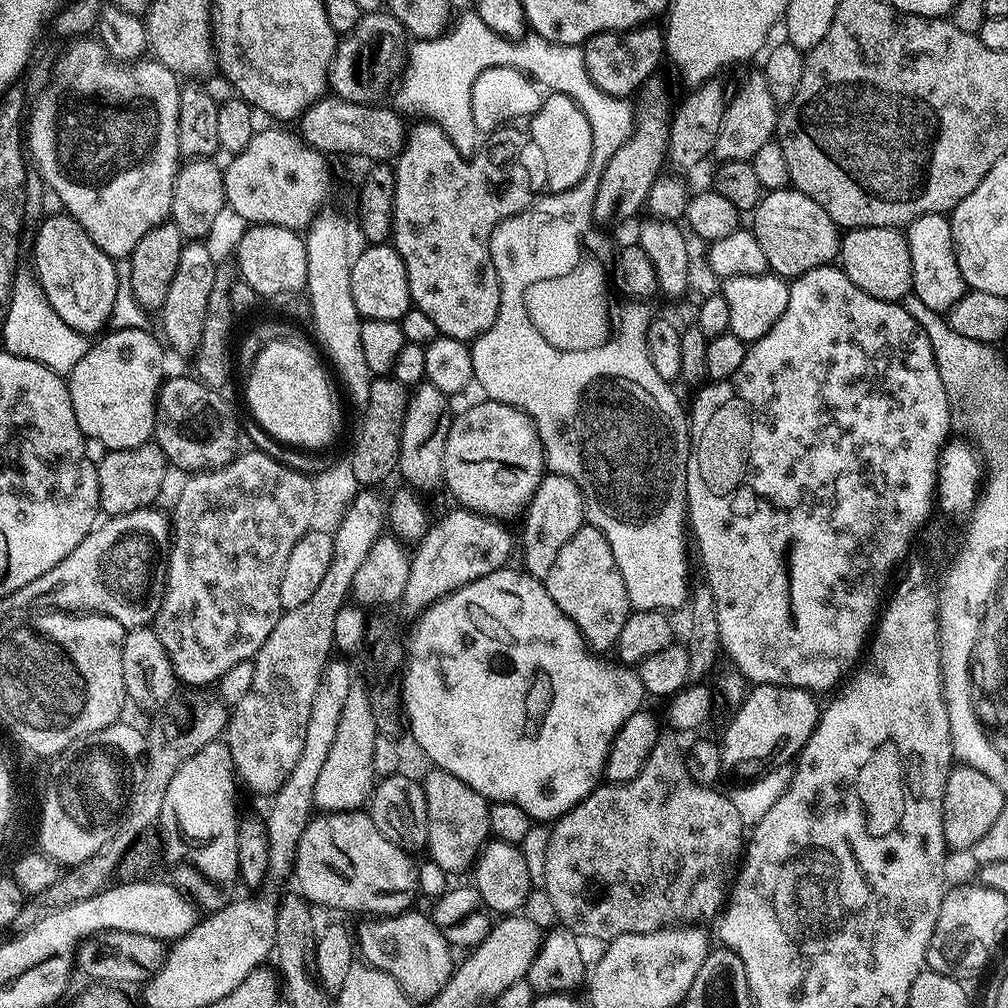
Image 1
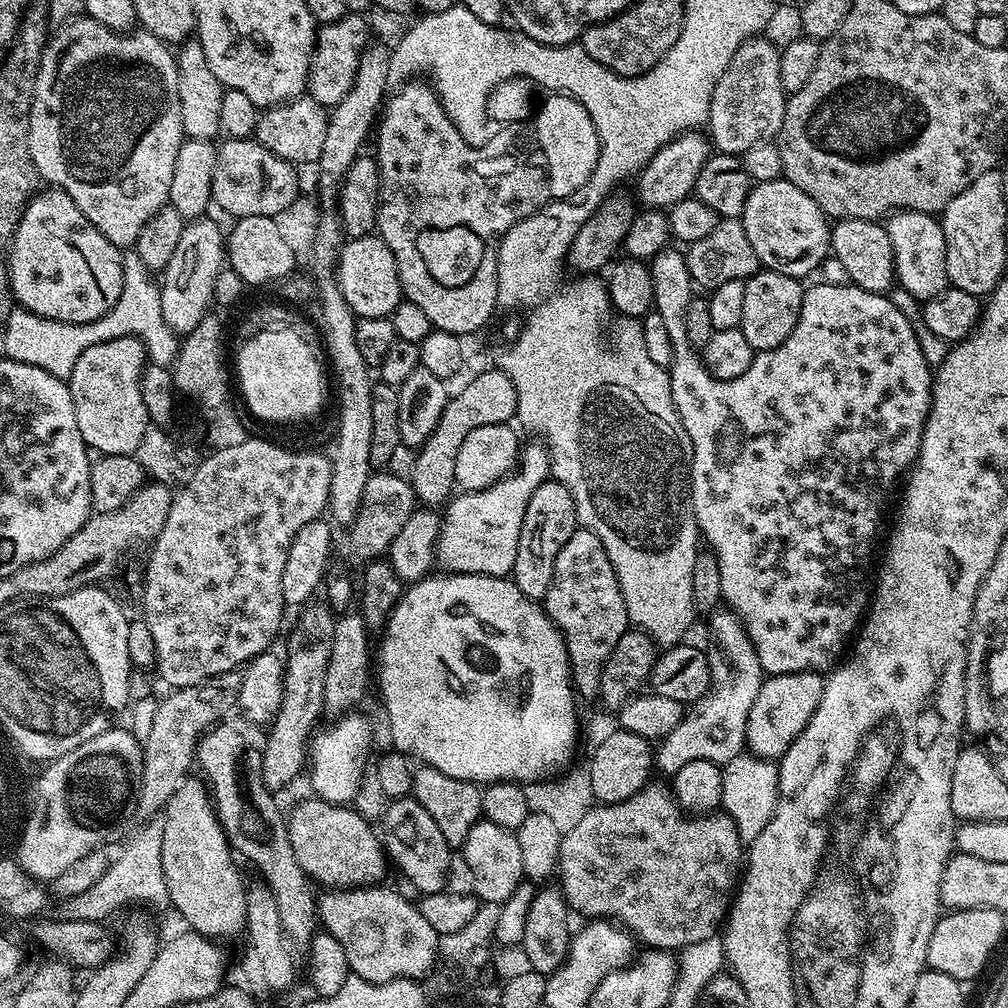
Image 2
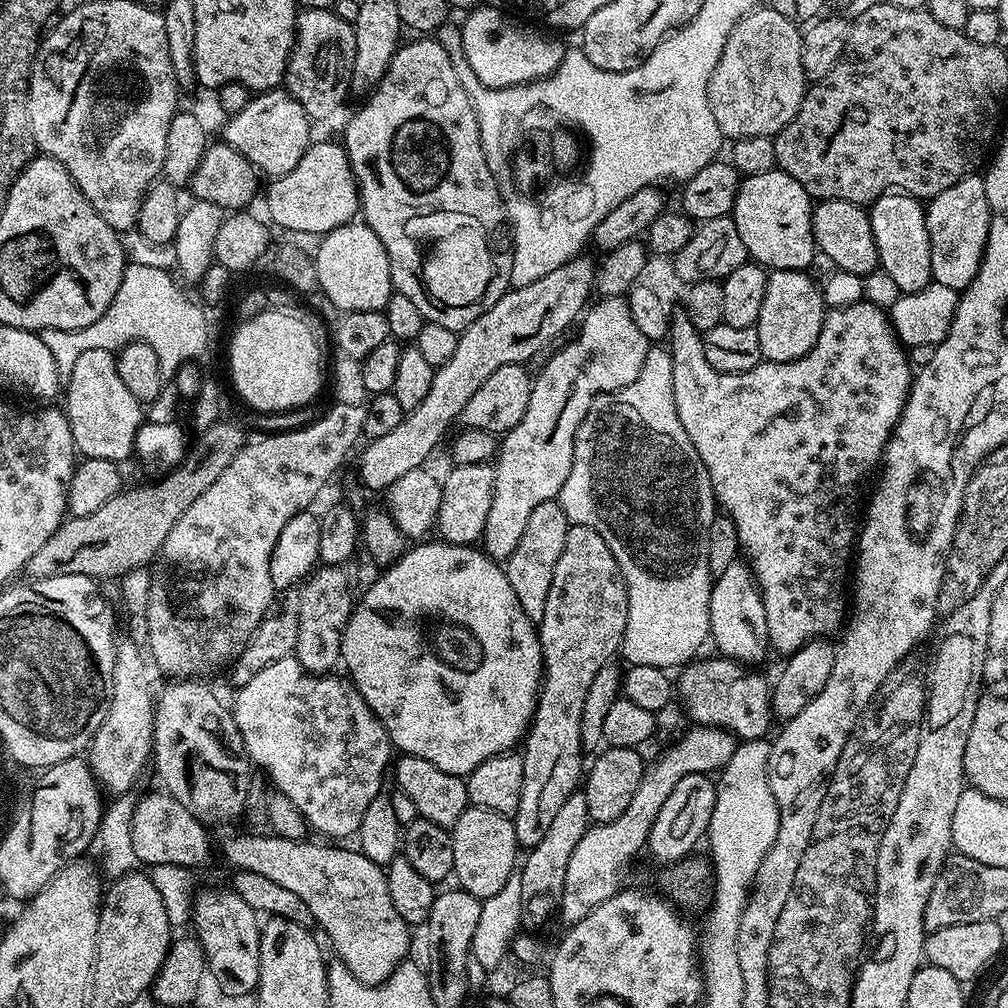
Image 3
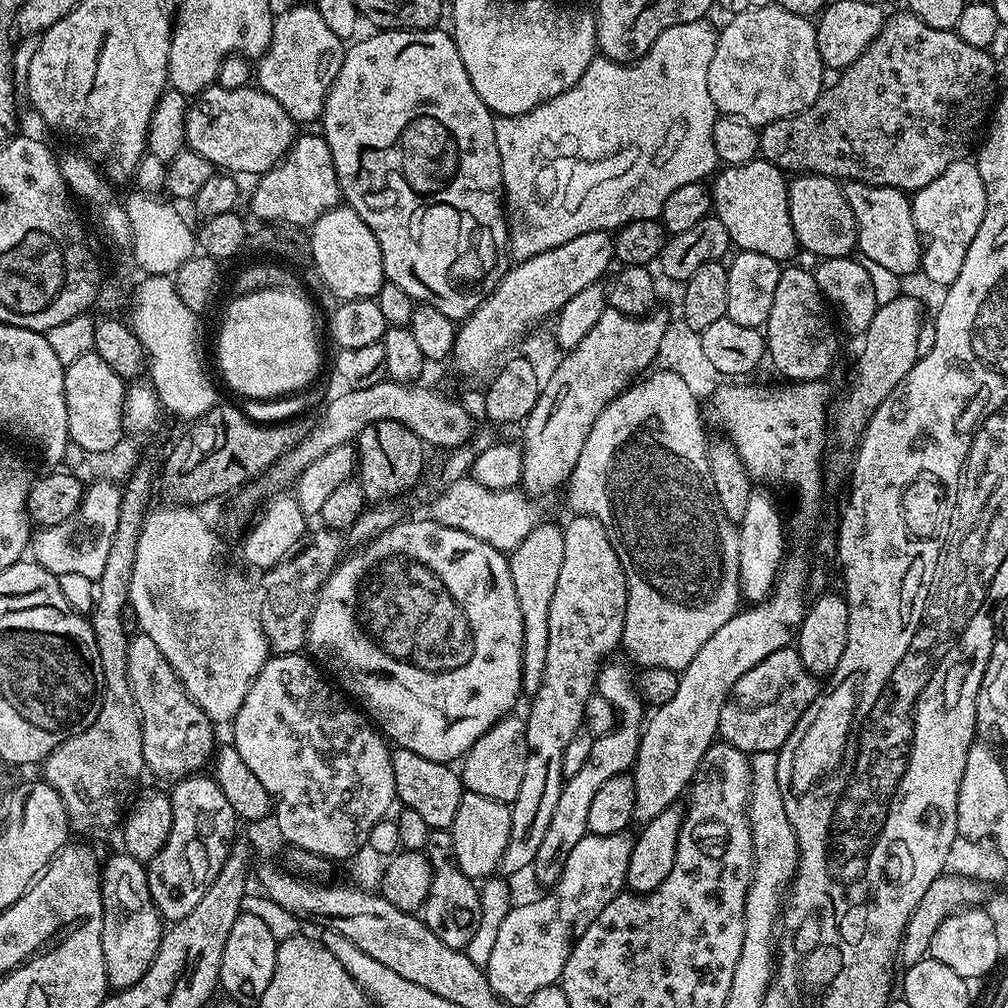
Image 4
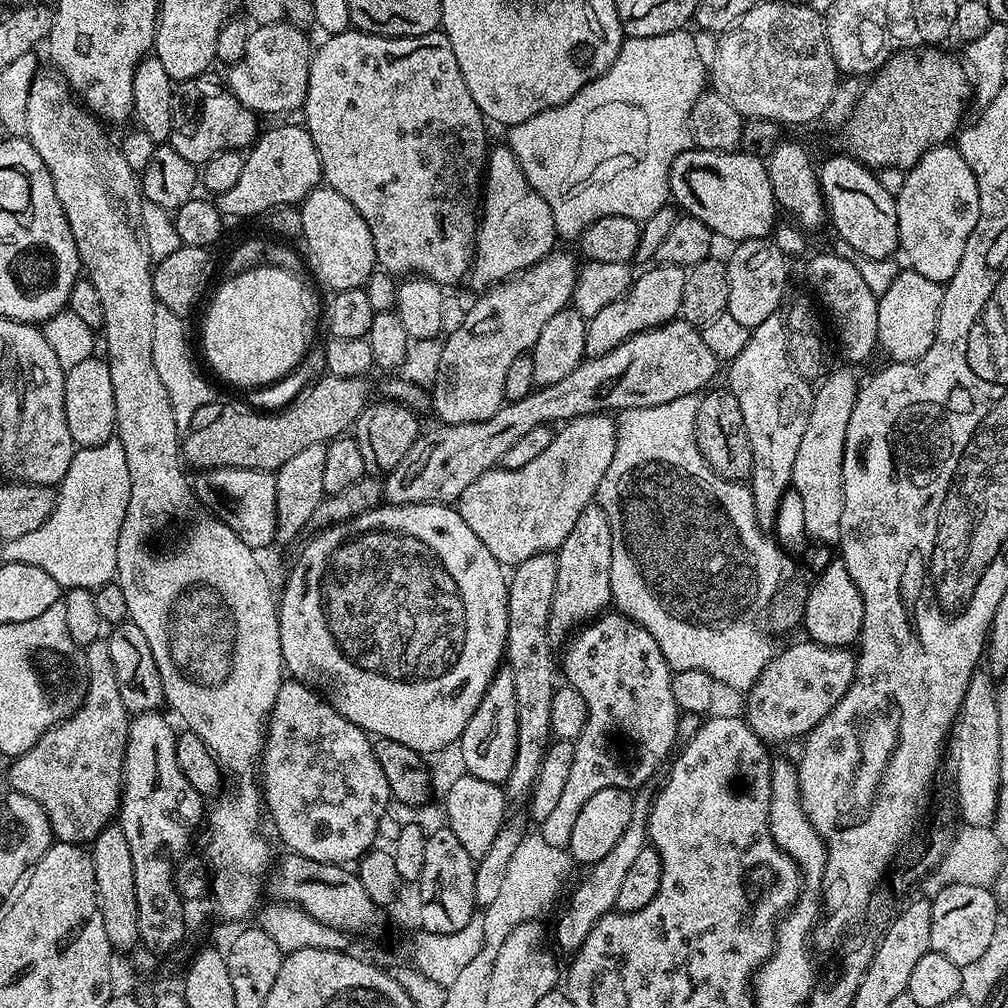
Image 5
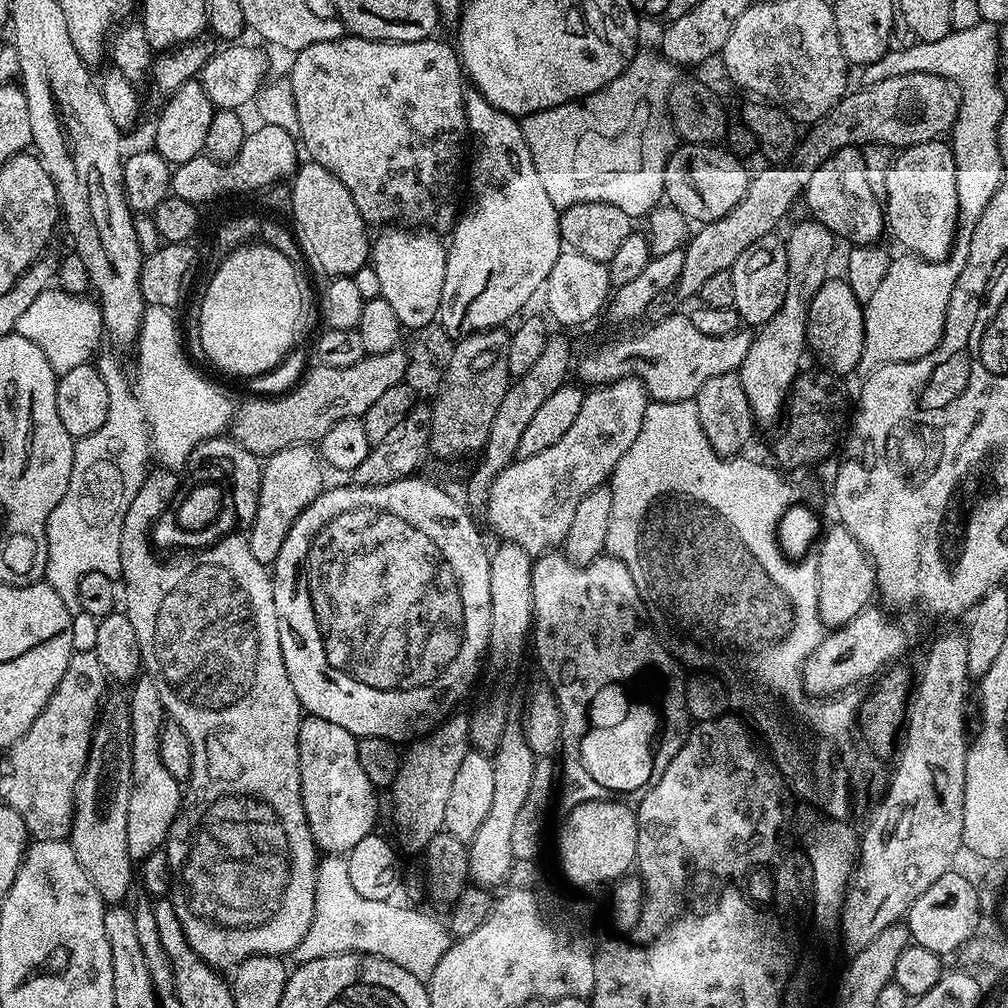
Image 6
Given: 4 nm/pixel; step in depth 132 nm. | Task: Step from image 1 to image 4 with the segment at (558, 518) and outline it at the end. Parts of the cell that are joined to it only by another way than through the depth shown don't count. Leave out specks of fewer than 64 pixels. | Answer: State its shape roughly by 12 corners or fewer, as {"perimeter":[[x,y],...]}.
{"perimeter":[[541,522],[508,556],[522,610],[521,689],[542,686],[564,530]]}

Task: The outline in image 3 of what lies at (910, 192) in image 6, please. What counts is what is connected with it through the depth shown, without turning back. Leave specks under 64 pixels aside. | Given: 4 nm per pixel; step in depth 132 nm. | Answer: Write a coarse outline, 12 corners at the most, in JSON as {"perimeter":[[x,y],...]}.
{"perimeter":[[984,177],[927,201],[935,283],[976,281],[991,221]]}

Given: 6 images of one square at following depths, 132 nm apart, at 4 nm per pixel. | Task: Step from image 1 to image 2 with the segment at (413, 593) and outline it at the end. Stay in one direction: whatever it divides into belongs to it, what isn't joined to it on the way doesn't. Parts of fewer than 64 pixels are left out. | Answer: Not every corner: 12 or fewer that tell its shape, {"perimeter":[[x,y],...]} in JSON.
{"perimeter":[[543,443],[489,488],[453,495],[435,563],[507,577],[530,494],[549,479]]}

